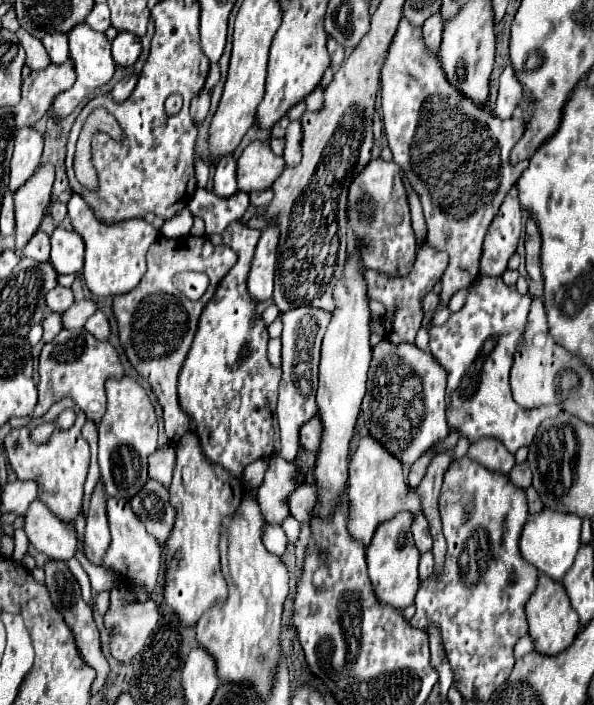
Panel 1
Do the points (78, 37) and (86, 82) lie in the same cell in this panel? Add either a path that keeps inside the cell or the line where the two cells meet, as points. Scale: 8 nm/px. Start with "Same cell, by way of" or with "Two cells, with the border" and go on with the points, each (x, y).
Same cell, by way of (88, 45), (85, 72)

